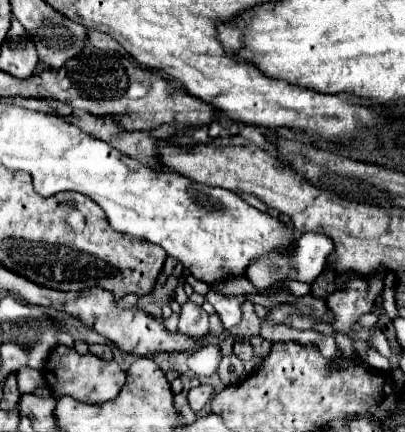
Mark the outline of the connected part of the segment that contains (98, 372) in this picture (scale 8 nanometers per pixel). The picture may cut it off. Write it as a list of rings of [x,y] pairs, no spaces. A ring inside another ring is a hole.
[[[55,346],[49,358],[45,360],[45,368],[41,368],[41,372],[55,398],[71,396],[73,400],[85,404],[99,404],[111,400],[125,384],[125,372],[115,360],[101,360],[89,352],[79,354],[75,348],[69,346]]]

